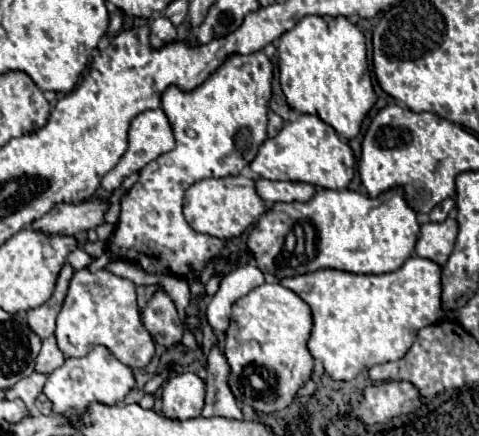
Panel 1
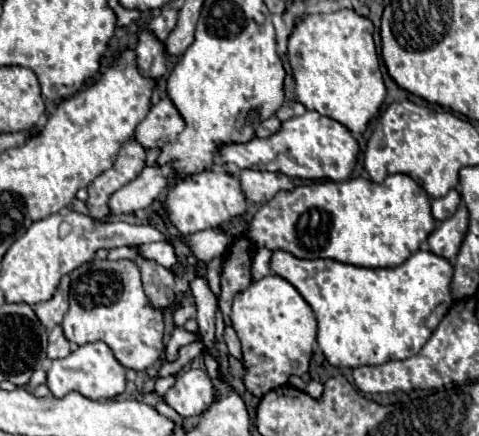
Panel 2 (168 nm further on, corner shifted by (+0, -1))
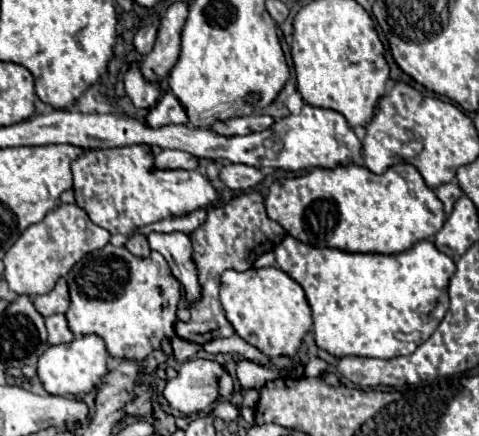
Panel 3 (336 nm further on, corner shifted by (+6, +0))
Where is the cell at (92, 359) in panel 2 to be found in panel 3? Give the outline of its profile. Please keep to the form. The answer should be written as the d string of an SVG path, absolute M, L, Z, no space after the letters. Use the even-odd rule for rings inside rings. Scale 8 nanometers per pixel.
M100 336L74 338L68 344L48 346L38 362L38 378L48 394L58 396L84 396L92 392L98 382L108 374L108 352Z

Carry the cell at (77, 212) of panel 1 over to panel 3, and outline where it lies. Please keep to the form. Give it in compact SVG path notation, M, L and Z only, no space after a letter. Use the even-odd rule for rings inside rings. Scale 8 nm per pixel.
M162 150L154 158L154 168L158 170L196 170L198 168L198 158L194 158L188 152L182 150Z

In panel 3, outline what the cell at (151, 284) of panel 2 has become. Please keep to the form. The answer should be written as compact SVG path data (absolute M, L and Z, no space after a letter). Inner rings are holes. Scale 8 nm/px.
M132 236L128 242L126 242L126 248L136 256L136 258L148 258L150 256L150 248L148 248L148 242L144 236Z

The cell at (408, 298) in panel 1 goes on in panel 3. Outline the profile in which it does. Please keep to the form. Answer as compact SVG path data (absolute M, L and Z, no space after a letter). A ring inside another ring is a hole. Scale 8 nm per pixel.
M286 236L276 248L276 264L292 280L296 280L306 294L312 308L314 338L318 348L326 350L336 358L344 356L372 356L372 358L394 358L412 354L422 342L426 342L438 328L440 320L448 310L448 280L456 266L452 258L440 254L430 240L414 244L410 250L384 256L384 254L350 254L334 248L312 248Z

